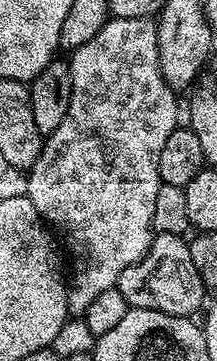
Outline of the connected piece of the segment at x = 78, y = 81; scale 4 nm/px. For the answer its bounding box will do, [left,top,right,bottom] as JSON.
[26,17,179,314]

